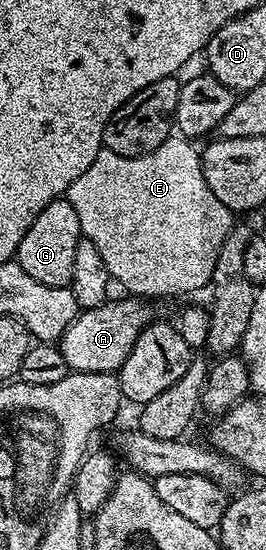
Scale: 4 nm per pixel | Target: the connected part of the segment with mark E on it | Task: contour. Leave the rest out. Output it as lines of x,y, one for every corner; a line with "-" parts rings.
172,137
166,139
157,149
137,157
125,157
104,149
97,153
93,165
89,165
89,169
85,169
85,173
81,173
81,177
77,177
73,185
69,185
65,197
71,202
73,209
77,209
77,221
82,238
88,239
97,247
97,252
100,253
110,278
116,284
119,282
127,290
124,292
128,296
151,299
153,295
187,295
190,291
199,291
203,286
211,283
213,269
217,265
217,253
221,253
221,245
233,226
233,220
231,220
233,212
225,205
221,205
221,201
213,197
213,189
205,185
201,151
198,146
196,148
195,146
196,144
186,137

